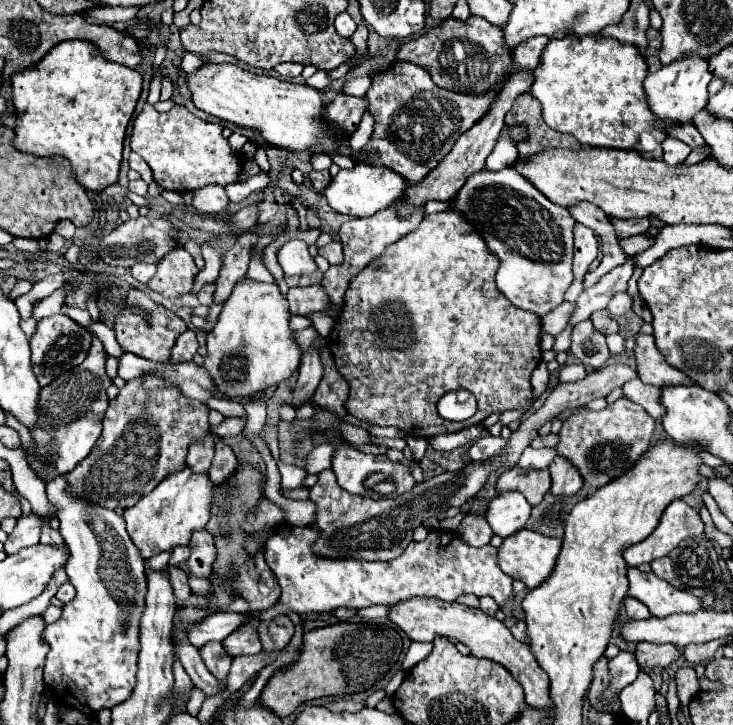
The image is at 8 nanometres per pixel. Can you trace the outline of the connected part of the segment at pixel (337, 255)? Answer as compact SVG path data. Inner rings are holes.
M331 242L323 248L319 248L319 254L329 260L329 264L341 264L343 262L343 248L339 242Z

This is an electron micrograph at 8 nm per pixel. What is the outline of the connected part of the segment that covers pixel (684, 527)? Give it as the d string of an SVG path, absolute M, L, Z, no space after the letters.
M673 500L649 538L625 550L623 558L627 566L639 566L643 562L653 562L667 556L673 548L679 546L689 536L703 534L703 522L699 514L687 506L683 500Z

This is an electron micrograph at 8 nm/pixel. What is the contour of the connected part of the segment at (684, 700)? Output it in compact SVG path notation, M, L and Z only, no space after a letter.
M683 666L683 668L677 670L675 680L677 680L677 692L679 692L680 705L685 706L699 692L699 676L697 676L695 668Z

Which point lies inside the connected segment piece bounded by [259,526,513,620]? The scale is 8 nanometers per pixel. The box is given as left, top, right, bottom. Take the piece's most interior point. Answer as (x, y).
(442, 567)

